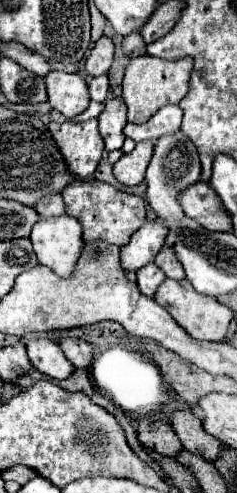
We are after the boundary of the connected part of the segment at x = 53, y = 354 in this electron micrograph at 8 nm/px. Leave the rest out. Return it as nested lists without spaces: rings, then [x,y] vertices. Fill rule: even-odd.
[[[32,339],[26,343],[28,347],[28,357],[32,361],[32,365],[52,377],[52,379],[68,379],[72,375],[72,371],[76,369],[64,355],[58,343],[52,343],[50,339]]]

